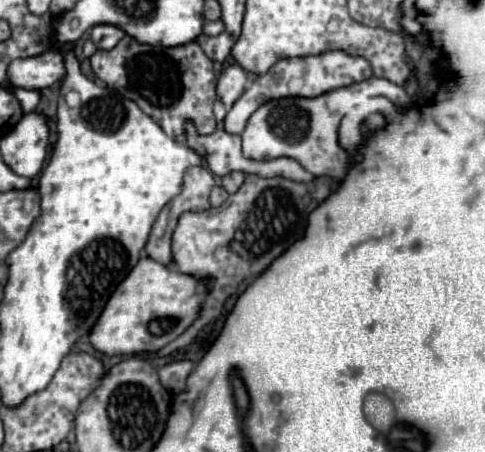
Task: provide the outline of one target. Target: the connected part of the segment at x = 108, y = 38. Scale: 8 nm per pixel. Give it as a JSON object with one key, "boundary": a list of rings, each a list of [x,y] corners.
{"boundary":[[[97,25],[91,29],[91,41],[97,45],[97,49],[103,51],[113,49],[123,37],[125,31],[121,31],[117,25]]]}

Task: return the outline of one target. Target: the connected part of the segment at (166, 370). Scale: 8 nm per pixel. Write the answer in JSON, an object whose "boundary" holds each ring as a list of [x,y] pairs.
{"boundary":[[[187,359],[167,363],[165,367],[159,369],[161,385],[171,393],[181,393],[187,389],[187,377],[191,375],[191,371],[193,371],[193,363]]]}

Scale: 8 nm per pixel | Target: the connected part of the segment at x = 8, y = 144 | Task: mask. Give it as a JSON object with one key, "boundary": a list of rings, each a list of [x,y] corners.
{"boundary":[[[31,111],[15,125],[15,129],[1,139],[3,161],[23,177],[37,177],[47,157],[49,125],[43,113]]]}

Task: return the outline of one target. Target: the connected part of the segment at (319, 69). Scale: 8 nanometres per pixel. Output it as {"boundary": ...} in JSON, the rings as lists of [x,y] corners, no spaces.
{"boundary":[[[325,51],[319,55],[305,55],[305,57],[291,57],[281,59],[267,71],[265,75],[259,75],[249,89],[239,97],[239,101],[231,107],[231,111],[225,115],[225,129],[229,133],[241,133],[247,125],[247,119],[267,101],[281,99],[281,97],[319,97],[327,91],[349,87],[353,83],[361,83],[365,79],[373,77],[373,69],[367,59],[359,55],[349,55],[345,51]]]}

